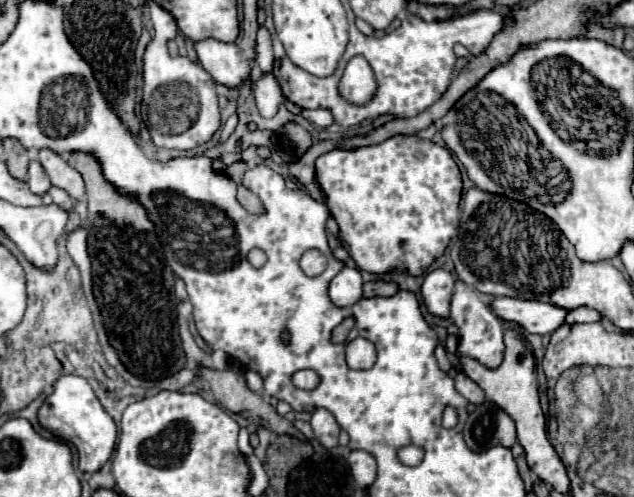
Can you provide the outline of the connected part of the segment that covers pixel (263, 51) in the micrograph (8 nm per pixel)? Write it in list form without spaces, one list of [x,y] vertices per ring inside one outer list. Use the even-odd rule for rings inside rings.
[[[260,27],[258,31],[258,45],[256,45],[256,61],[264,73],[272,73],[274,65],[274,55],[272,55],[272,43],[270,43],[270,33],[266,27]]]

